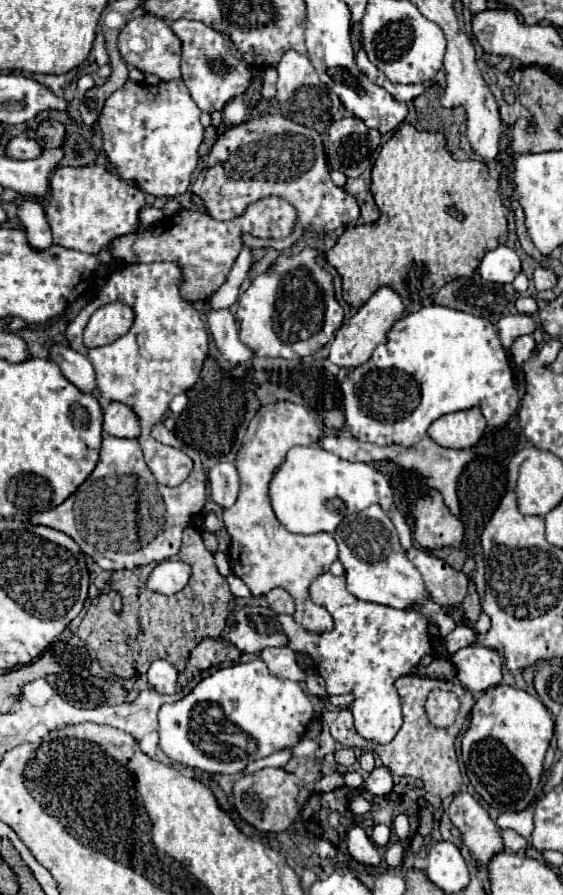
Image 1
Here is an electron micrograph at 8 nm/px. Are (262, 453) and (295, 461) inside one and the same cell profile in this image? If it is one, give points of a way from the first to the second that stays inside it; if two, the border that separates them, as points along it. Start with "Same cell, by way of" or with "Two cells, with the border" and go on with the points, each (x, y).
Two cells, with the border (317, 445), (294, 446), (286, 454), (286, 458), (278, 466), (276, 472), (274, 472), (274, 477), (269, 487), (270, 502), (274, 512)

